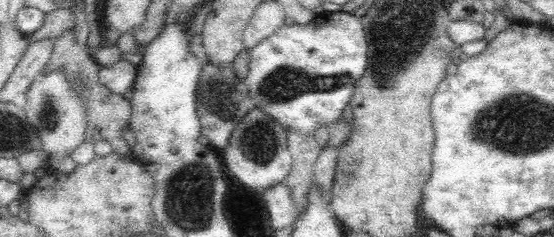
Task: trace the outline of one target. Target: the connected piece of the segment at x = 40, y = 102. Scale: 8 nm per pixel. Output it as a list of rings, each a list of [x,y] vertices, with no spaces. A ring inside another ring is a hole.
[[[63,71],[53,72],[46,76],[38,75],[25,95],[27,96],[27,102],[23,107],[25,119],[29,120],[30,125],[37,131],[40,149],[48,157],[69,157],[73,150],[85,141],[88,123],[83,105],[71,87],[71,83],[65,79]]]

